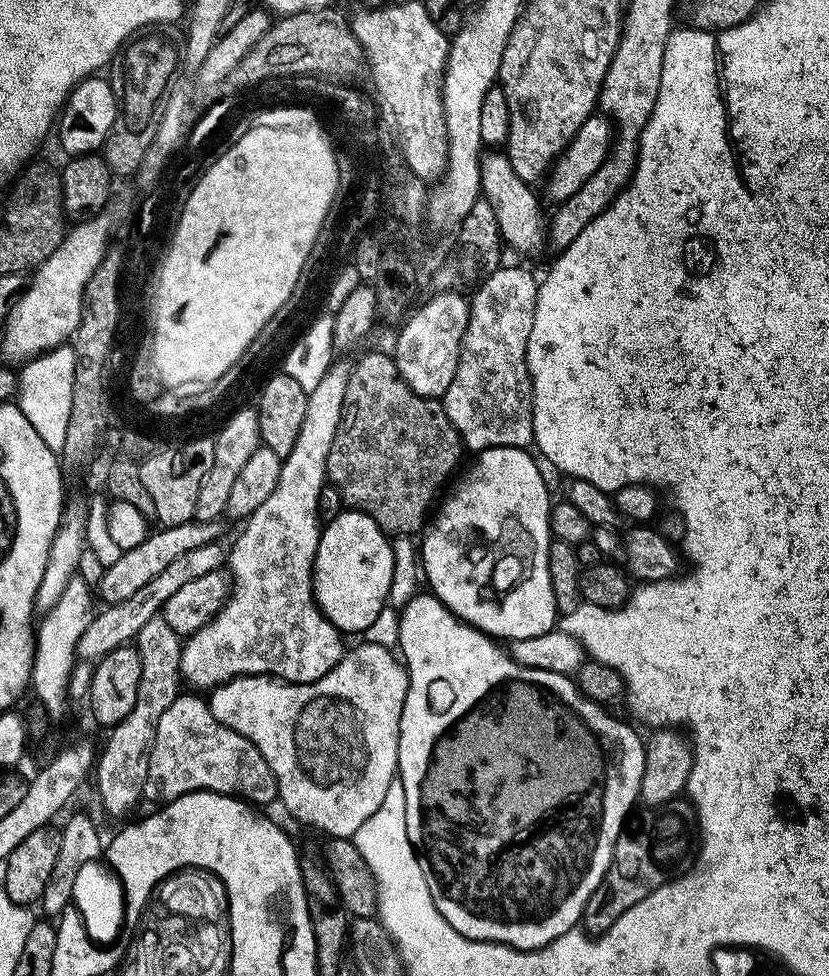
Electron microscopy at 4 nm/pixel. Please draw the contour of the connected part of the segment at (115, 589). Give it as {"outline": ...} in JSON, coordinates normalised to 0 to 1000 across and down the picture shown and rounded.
{"outline":[[[264,534],[253,536],[233,535],[230,537],[221,537],[217,540],[198,541],[193,546],[180,548],[179,553],[166,559],[165,563],[148,567],[142,578],[138,578],[127,583],[125,590],[121,596],[121,607],[118,602],[118,611],[125,615],[125,619],[134,621],[136,619],[146,619],[156,616],[162,609],[166,609],[172,601],[179,600],[186,592],[191,592],[192,588],[201,583],[211,575],[222,568],[227,568],[230,564],[236,564],[241,559],[257,557],[268,550],[268,537]]]}

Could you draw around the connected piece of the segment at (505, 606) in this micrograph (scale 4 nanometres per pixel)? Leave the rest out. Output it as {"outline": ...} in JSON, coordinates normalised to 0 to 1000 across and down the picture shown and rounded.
{"outline":[[[592,459],[578,464],[536,522],[525,526],[509,555],[509,586],[526,614],[568,643],[603,658],[649,654],[673,639],[663,592],[668,511],[642,465],[630,459]]]}

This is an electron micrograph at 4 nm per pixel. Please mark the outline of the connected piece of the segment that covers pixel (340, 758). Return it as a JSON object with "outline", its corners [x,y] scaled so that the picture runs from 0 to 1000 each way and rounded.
{"outline":[[[435,658],[426,668],[423,665],[415,671],[413,678],[408,678],[408,682],[403,682],[403,686],[398,686],[398,691],[393,691],[393,695],[388,695],[384,699],[349,701],[326,693],[290,693],[255,710],[253,724],[258,736],[263,736],[263,740],[268,740],[268,744],[282,748],[288,754],[306,760],[306,764],[311,764],[316,777],[321,777],[321,781],[326,785],[326,789],[331,789],[331,797],[335,797],[337,823],[343,824],[344,830],[355,839],[363,840],[372,848],[382,848],[384,851],[392,852],[392,858],[402,861],[425,861],[432,855],[432,850],[437,850],[437,846],[441,846],[441,842],[446,842],[446,838],[451,838],[451,834],[456,834],[456,830],[461,830],[461,822],[466,822],[466,814],[469,811],[470,805],[480,798],[483,745],[485,744],[485,727],[490,723],[491,714],[492,686],[480,675],[479,669],[474,665],[462,664],[455,660]]]}

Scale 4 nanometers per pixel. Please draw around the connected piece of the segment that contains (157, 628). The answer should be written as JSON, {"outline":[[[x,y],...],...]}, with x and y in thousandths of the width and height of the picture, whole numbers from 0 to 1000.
{"outline":[[[197,630],[176,637],[175,643],[165,650],[162,663],[171,674],[171,703],[166,707],[166,719],[157,736],[134,747],[125,770],[119,772],[118,784],[113,789],[113,803],[121,810],[121,820],[135,836],[154,836],[174,820],[174,810],[181,797],[181,777],[186,773],[186,760],[191,756],[191,740],[200,733],[200,727],[220,711],[220,670],[223,657],[212,649]]]}

